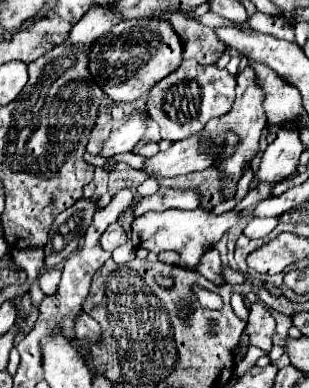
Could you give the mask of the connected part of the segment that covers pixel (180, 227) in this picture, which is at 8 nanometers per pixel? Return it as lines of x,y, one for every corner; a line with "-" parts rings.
196,207
192,211
160,211
160,213
144,213
142,217
132,221
132,245
136,249
148,249
152,253
160,251
176,251
180,255
178,267
186,271
198,271
200,259
206,251
210,251
222,235
236,223
240,223
240,213
212,213
210,207

